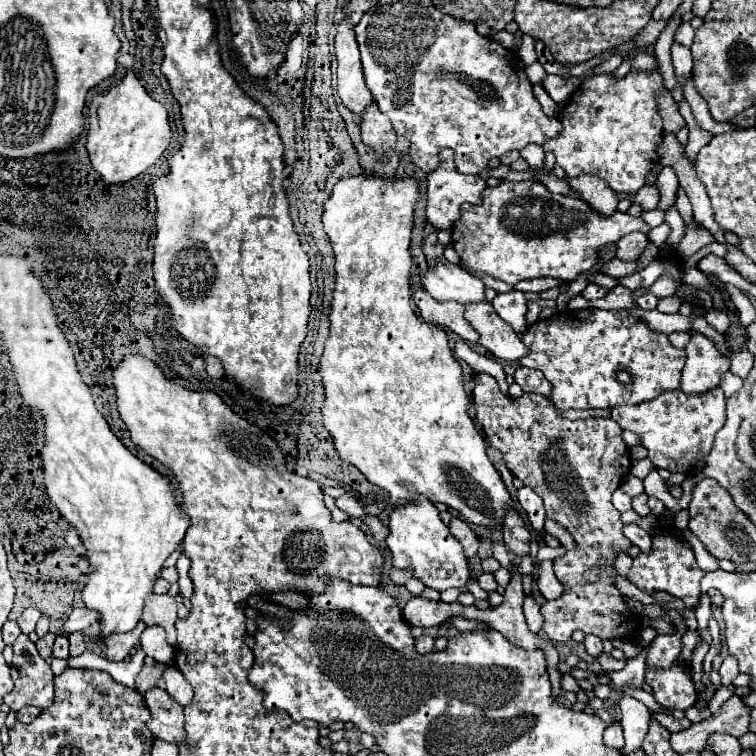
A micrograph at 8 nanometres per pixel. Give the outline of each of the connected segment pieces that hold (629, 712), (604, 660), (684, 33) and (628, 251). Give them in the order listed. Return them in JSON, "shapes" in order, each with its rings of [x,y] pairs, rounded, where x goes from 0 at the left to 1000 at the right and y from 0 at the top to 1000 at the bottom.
{"shapes":[[[[825,919],[817,927],[823,951],[820,959],[825,964],[825,978],[828,978],[828,988],[825,996],[833,999],[839,991],[844,991],[857,970],[857,954],[860,954],[860,940],[841,925]]],[[[796,864],[792,868],[792,874],[794,874],[796,886],[800,890],[804,890],[807,888],[820,888],[828,880],[828,874],[816,873],[816,872],[811,870],[810,868],[802,865],[802,864]]],[[[902,30],[902,33],[897,36],[897,41],[894,41],[894,54],[897,54],[899,60],[913,62],[913,60],[915,60],[915,52],[918,52],[918,38],[913,36],[913,30]]],[[[833,308],[833,311],[823,313],[815,324],[817,324],[817,332],[815,332],[817,343],[823,343],[823,345],[841,345],[847,340],[847,335],[857,324],[857,313],[852,308]]]]}

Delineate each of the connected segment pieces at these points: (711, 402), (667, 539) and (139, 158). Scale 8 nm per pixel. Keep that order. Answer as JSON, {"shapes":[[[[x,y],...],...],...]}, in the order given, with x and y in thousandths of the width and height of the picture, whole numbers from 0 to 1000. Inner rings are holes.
{"shapes":[[[[944,512],[942,517],[934,517],[931,522],[905,522],[905,517],[894,515],[894,517],[878,517],[873,520],[868,528],[844,533],[844,536],[820,536],[810,541],[810,554],[831,570],[839,570],[847,581],[849,589],[857,594],[857,607],[870,618],[870,620],[884,620],[886,626],[905,626],[910,631],[923,628],[931,620],[931,610],[929,604],[937,602],[937,597],[942,594],[944,578],[952,570],[952,565],[960,557],[960,525],[958,517],[952,512]]],[[[870,700],[862,708],[862,726],[860,731],[848,730],[836,742],[836,750],[828,761],[833,771],[839,771],[844,779],[849,779],[857,787],[865,787],[868,782],[886,784],[889,790],[899,792],[907,803],[918,806],[926,792],[926,766],[931,763],[931,755],[923,750],[921,737],[915,731],[915,724],[902,716],[894,705],[884,700]]],[[[169,97],[161,110],[138,126],[124,128],[116,155],[116,205],[122,221],[140,245],[167,242],[190,229],[225,192],[222,147],[201,131],[188,110]]]]}

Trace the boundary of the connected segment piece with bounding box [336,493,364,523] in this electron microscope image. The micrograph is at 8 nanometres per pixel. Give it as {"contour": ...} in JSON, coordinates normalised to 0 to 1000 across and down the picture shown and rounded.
{"contour":[[[460,652],[444,660],[444,671],[447,671],[447,673],[452,673],[452,676],[458,676],[460,681],[466,681],[471,692],[476,692],[476,684],[481,684],[479,668],[476,668],[466,655],[460,655]]]}

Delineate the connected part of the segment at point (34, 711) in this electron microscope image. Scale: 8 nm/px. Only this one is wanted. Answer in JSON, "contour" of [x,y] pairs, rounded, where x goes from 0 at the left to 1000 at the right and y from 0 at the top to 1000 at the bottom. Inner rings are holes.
{"contour":[[[32,935],[32,938],[26,938],[26,940],[21,943],[21,951],[24,951],[26,956],[37,959],[37,956],[42,956],[42,954],[50,948],[50,943],[53,943],[50,935]]]}

